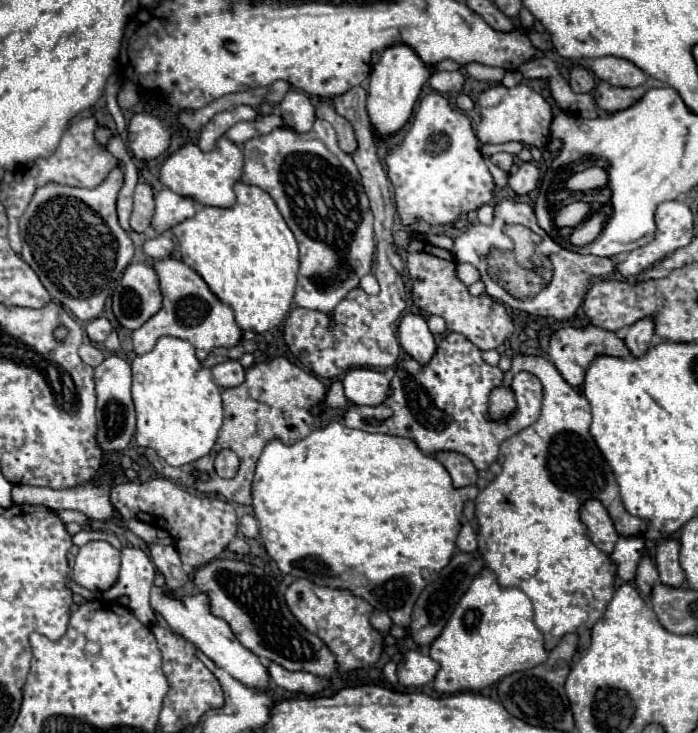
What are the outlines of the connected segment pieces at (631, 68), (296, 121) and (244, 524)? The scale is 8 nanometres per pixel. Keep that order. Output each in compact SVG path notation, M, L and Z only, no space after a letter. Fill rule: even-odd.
M614 56L594 58L590 70L600 80L618 88L636 88L646 82L646 74L624 58L614 58Z
M290 90L280 102L280 114L284 124L296 132L308 132L314 124L314 106L304 92Z
M246 514L242 520L240 520L240 532L244 534L244 538L258 538L258 520L250 514Z

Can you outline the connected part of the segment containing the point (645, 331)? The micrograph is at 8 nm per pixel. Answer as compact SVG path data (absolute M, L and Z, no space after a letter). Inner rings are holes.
M644 318L644 320L638 320L636 324L632 324L628 328L624 344L638 358L648 350L652 336L654 336L654 322L652 322L652 318Z

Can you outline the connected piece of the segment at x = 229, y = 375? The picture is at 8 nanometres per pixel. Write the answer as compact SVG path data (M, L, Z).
M236 360L222 362L212 368L212 376L220 388L234 388L244 382L244 368Z

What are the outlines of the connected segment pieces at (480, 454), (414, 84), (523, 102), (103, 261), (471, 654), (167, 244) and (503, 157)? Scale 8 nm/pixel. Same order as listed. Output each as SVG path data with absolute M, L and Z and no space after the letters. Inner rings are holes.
M448 334L430 364L420 366L412 358L396 364L396 374L390 384L392 400L386 398L382 404L370 408L352 404L344 416L344 424L366 432L390 432L390 436L410 438L424 454L442 450L460 452L468 456L478 470L486 470L498 458L500 444L534 424L540 416L542 384L530 372L518 374L516 384L512 384L516 410L506 420L492 420L488 416L488 396L502 384L504 374L500 368L486 364L480 354L482 352L468 338L462 338L462 334Z
M394 44L380 54L380 60L372 66L370 84L367 90L366 108L374 132L378 136L388 136L400 130L412 116L414 104L420 96L422 86L430 78L430 68L420 60L420 56L408 44Z
M502 84L490 86L484 92L480 92L478 104L482 120L476 128L476 136L482 144L504 144L510 140L536 148L544 148L548 144L552 110L550 104L542 98L542 94L532 90L530 86L526 84L518 84L514 88L506 88Z
M114 168L108 174L106 182L102 182L94 190L46 184L36 190L26 212L20 216L20 236L24 242L20 252L22 260L30 264L30 268L38 274L48 294L82 322L90 322L100 316L108 294L114 290L118 278L122 276L124 268L130 264L134 256L134 244L130 236L118 226L118 218L116 218L116 196L120 186L122 186L120 168Z
M484 568L458 600L454 614L442 634L430 644L428 654L440 664L434 678L438 694L482 690L508 674L530 670L548 658L542 632L534 624L530 598L518 588L502 588L490 568Z
M166 234L156 236L156 238L152 238L152 240L146 240L146 244L144 244L146 256L150 256L150 258L154 258L154 260L168 258L168 256L172 254L172 250L174 250L174 240L172 240L170 236L166 236Z
M508 152L494 154L490 160L492 160L496 166L500 166L504 172L510 172L510 168L512 168L512 164L514 164L514 160L512 160L512 154L508 154Z

